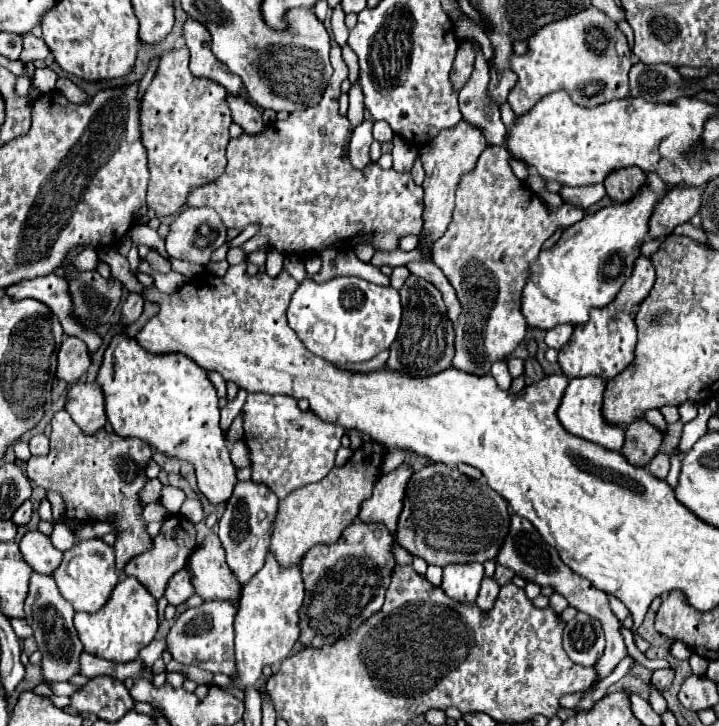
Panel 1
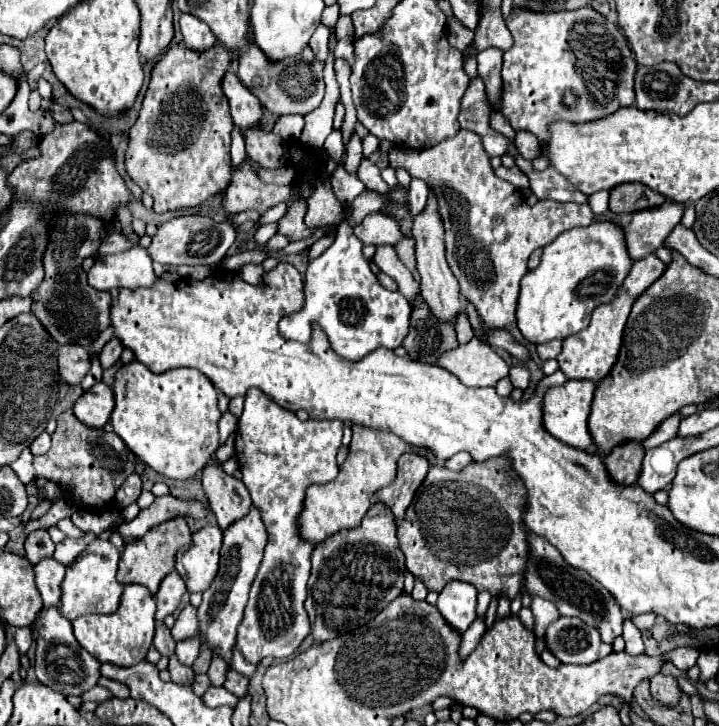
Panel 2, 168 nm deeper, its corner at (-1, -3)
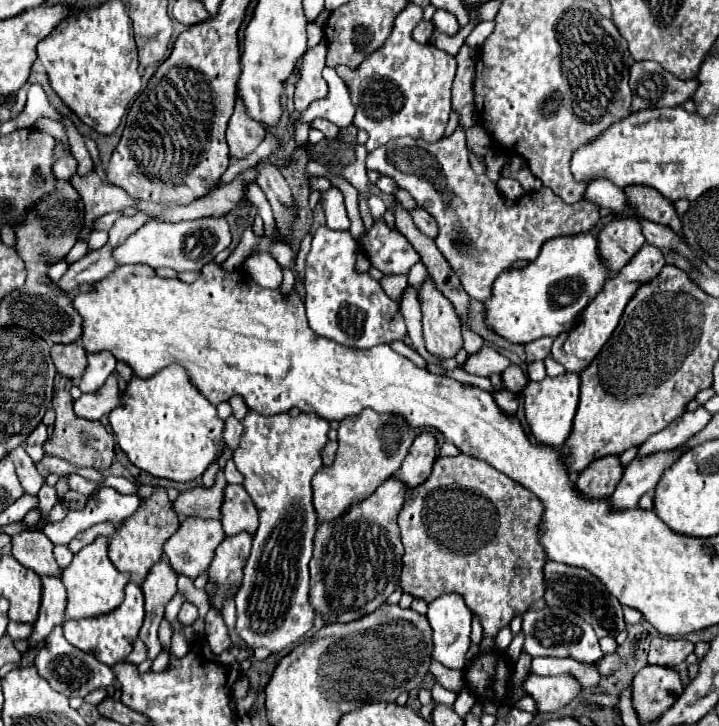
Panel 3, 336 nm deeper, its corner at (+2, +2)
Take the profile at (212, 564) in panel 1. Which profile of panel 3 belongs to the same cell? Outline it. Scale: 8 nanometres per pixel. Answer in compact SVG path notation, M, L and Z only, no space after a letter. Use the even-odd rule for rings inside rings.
M187 517L165 543L165 555L177 573L195 579L209 569L213 549L225 539L221 521Z

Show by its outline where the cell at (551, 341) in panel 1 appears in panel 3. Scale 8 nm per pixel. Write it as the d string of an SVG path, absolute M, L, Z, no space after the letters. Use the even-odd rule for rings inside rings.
M541 337L541 339L535 339L535 341L527 343L525 345L525 353L527 353L525 361L531 363L531 361L539 361L539 359L549 357L551 345L553 345L553 337Z

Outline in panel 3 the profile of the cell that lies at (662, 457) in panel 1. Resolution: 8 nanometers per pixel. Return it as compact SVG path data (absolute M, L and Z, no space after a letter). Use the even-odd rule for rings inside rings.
M677 449L655 453L643 459L633 459L631 465L627 465L621 481L617 483L613 495L609 497L611 509L633 509L637 507L637 501L647 491L653 491L659 483L661 475L669 465L673 465L681 453Z

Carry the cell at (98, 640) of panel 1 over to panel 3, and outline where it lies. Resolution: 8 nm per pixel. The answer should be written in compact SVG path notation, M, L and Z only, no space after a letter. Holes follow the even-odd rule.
M127 583L125 587L125 601L111 613L107 615L97 615L97 617L87 617L87 619L71 619L63 623L63 635L65 639L85 651L85 653L93 653L101 663L113 667L115 663L123 661L131 649L133 649L133 641L139 635L139 629L143 625L143 617L145 617L145 609L143 609L143 591L137 583Z

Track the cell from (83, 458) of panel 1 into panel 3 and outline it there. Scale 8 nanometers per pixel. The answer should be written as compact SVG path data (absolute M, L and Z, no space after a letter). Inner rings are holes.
M63 389L55 391L53 409L57 413L57 419L55 419L55 427L53 427L53 439L43 445L45 455L61 457L61 459L73 463L75 467L93 467L97 471L107 469L111 465L111 461L115 459L113 435L99 421L87 421L87 419L77 417L73 411L73 399L71 399L69 391L63 391Z

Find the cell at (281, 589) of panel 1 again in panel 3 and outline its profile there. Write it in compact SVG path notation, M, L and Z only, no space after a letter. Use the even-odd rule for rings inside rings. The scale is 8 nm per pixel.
M249 411L241 421L245 433L241 437L239 449L233 453L233 461L237 469L243 473L243 487L251 495L257 511L259 511L259 529L253 537L251 555L243 567L243 581L235 595L237 605L237 635L247 643L249 649L267 647L271 653L283 651L297 639L301 639L311 627L315 619L315 609L309 603L309 569L307 563L313 551L313 537L317 529L317 515L311 501L311 477L315 471L323 467L321 449L329 441L327 431L329 423L315 413L299 413L291 417L289 413L279 413L271 417L263 417L259 413Z

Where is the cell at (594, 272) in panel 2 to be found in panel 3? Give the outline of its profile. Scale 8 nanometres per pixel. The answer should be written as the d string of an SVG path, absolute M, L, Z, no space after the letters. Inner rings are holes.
M581 233L573 237L549 239L539 257L523 269L511 269L497 277L485 305L485 323L509 343L525 345L539 337L557 337L569 331L575 317L601 291L607 269L597 253L597 237Z

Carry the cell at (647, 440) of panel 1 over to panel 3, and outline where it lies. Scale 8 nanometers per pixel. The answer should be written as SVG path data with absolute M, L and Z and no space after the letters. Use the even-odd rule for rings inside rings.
M601 457L593 461L583 473L575 479L577 491L585 493L593 499L607 499L613 493L613 487L617 487L617 481L623 475L623 467L619 463L619 457Z

